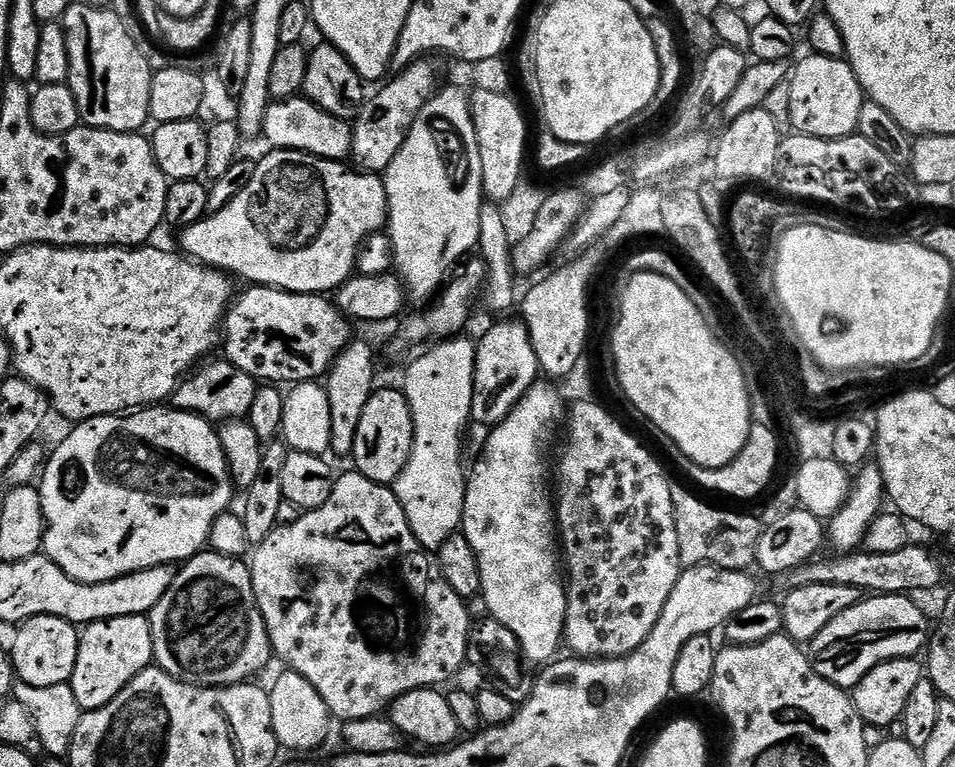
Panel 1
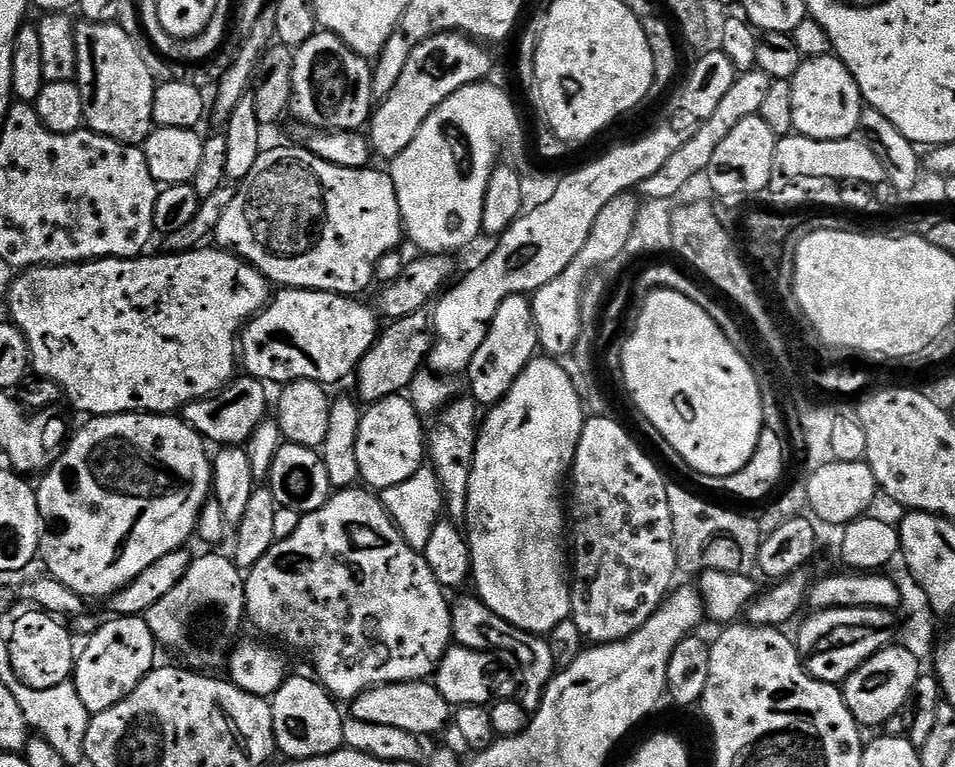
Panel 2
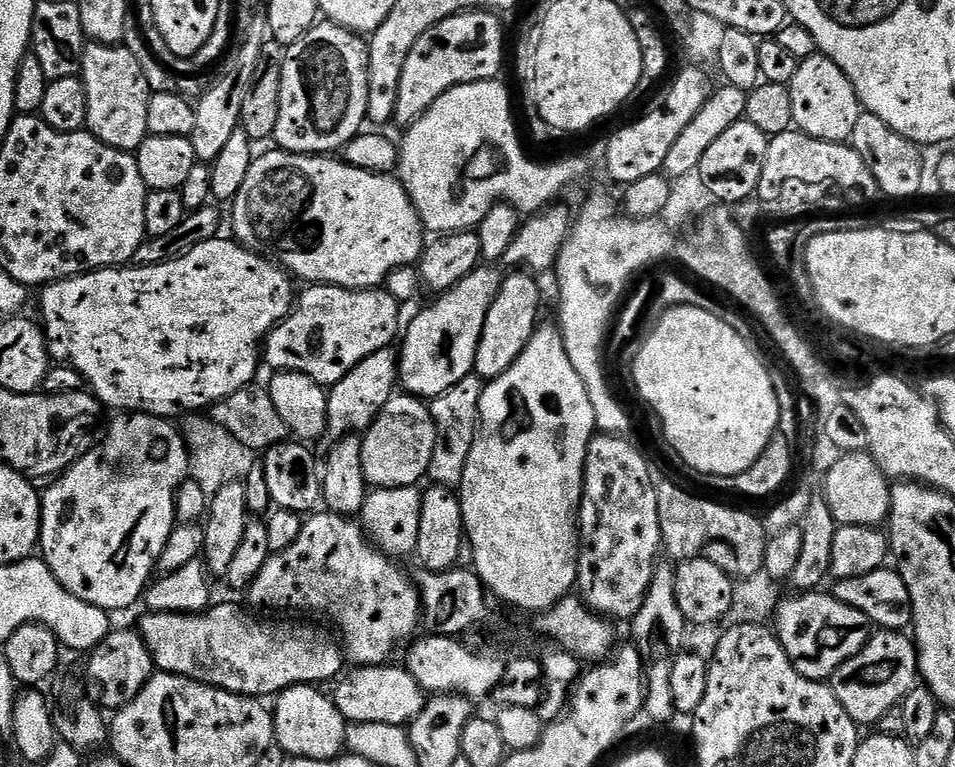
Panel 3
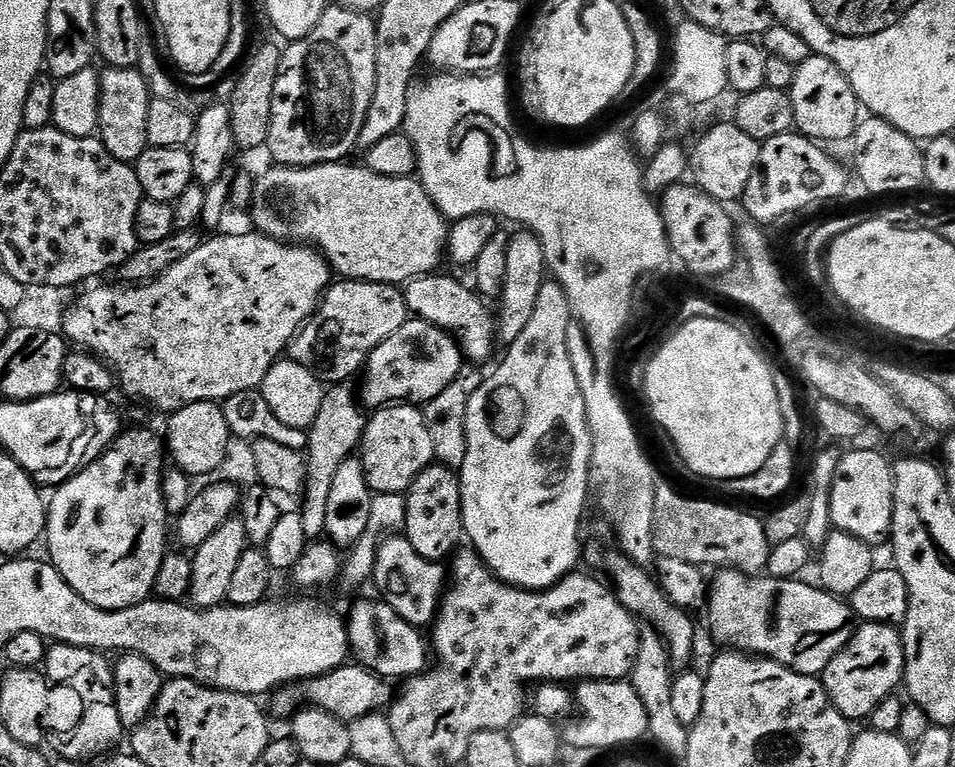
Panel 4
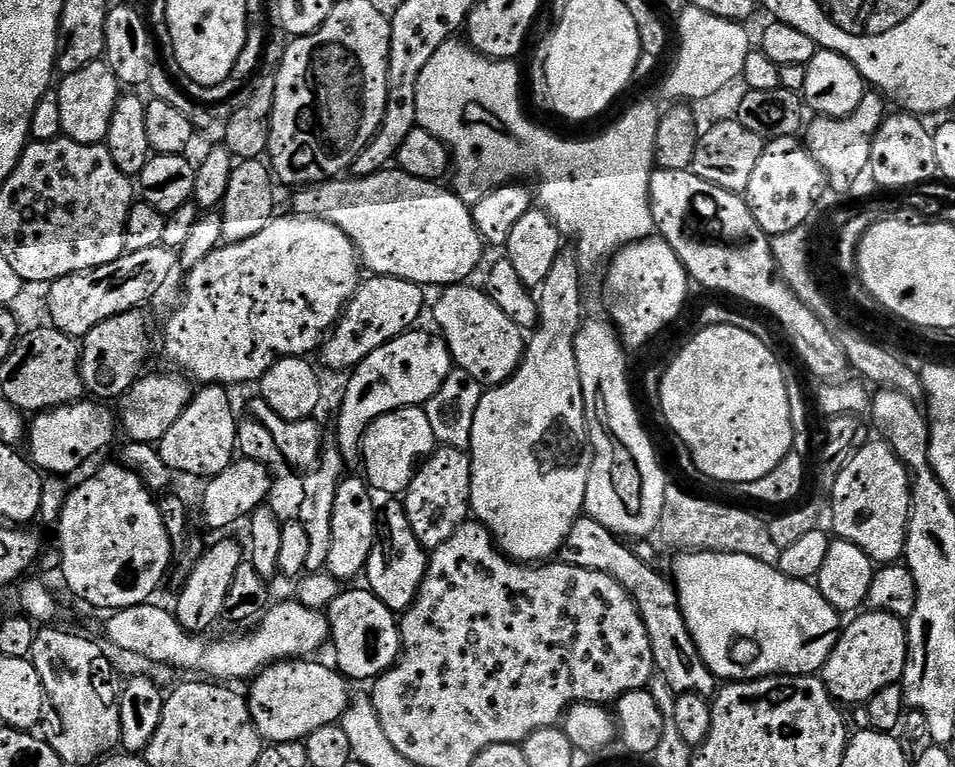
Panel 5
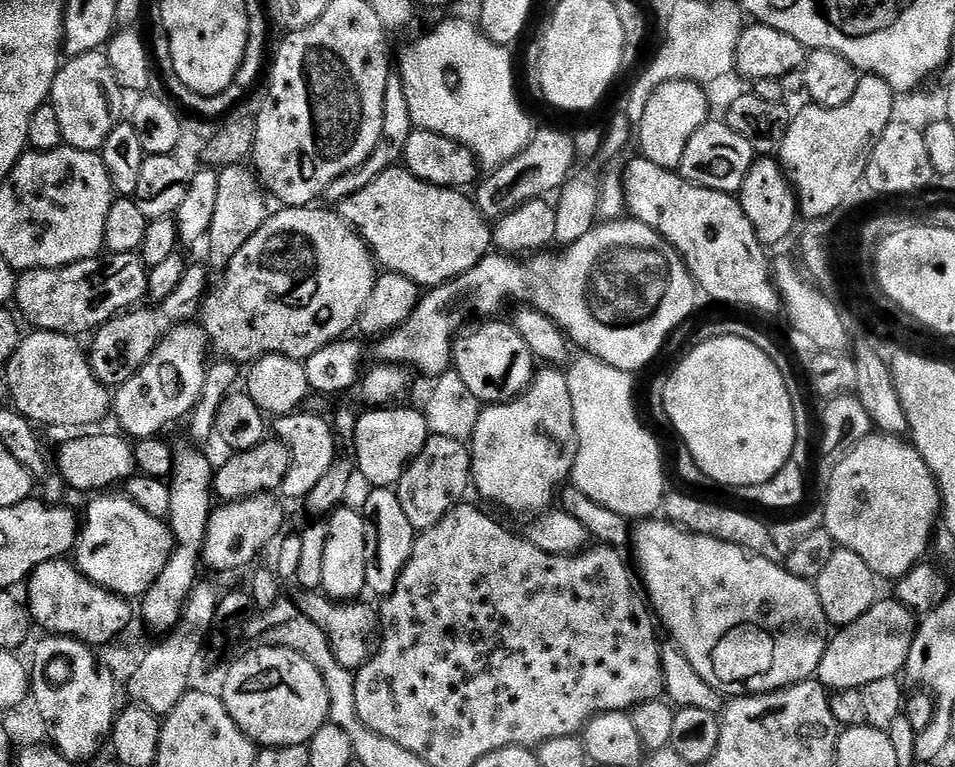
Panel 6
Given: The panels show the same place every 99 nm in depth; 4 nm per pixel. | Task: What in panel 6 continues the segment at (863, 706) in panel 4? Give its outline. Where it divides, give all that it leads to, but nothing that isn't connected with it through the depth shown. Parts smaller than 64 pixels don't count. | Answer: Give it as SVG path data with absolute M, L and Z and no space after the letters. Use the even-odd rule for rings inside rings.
M895 598L877 599L874 606L870 606L870 610L866 610L866 614L862 614L862 618L858 618L858 622L843 625L839 629L837 636L833 635L828 641L828 648L824 651L824 657L820 663L820 671L818 679L825 688L840 692L848 692L859 690L870 686L870 682L878 682L882 678L890 678L891 676L899 677L901 673L908 667L908 655L910 654L910 646L916 637L916 629L918 627L917 617Z

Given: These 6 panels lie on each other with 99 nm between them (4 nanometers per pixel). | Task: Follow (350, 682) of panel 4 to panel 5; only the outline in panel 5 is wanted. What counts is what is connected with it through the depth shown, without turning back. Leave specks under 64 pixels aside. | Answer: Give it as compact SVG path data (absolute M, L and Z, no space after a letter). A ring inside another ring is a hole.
M293 658L291 660L277 660L255 673L251 677L252 689L246 692L248 713L252 716L252 724L260 732L265 741L294 742L307 740L310 733L322 726L330 726L339 721L340 715L346 710L350 699L349 681L341 676L335 667L327 668L319 664L316 658Z

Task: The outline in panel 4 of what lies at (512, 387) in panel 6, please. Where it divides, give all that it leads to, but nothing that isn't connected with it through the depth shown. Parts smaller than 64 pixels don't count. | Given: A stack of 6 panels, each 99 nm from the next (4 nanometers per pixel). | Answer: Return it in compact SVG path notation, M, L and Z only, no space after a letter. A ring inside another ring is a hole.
M433 274L431 276L420 276L408 282L404 288L404 300L407 302L409 311L417 318L430 322L446 332L449 332L459 344L460 350L473 365L483 365L483 360L488 360L492 356L492 351L498 345L498 320L487 308L485 301L471 287L468 288L460 280L454 280L448 276Z

